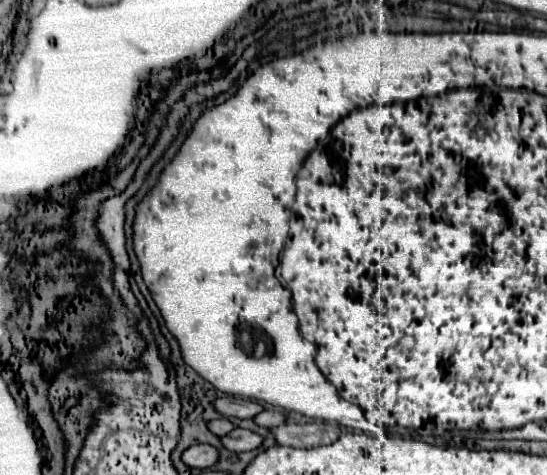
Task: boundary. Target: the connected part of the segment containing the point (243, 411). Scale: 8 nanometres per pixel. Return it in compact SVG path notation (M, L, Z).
M220 397L214 401L214 407L224 417L240 417L240 419L254 419L258 413L264 411L262 405L240 397Z

